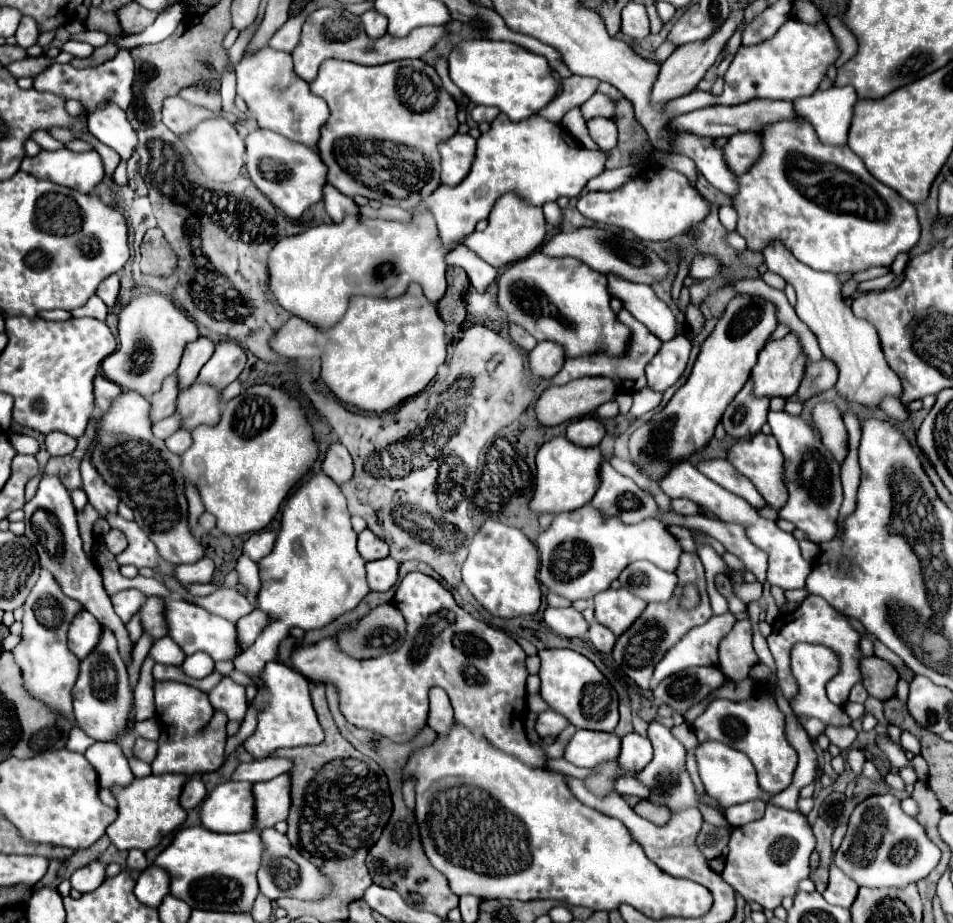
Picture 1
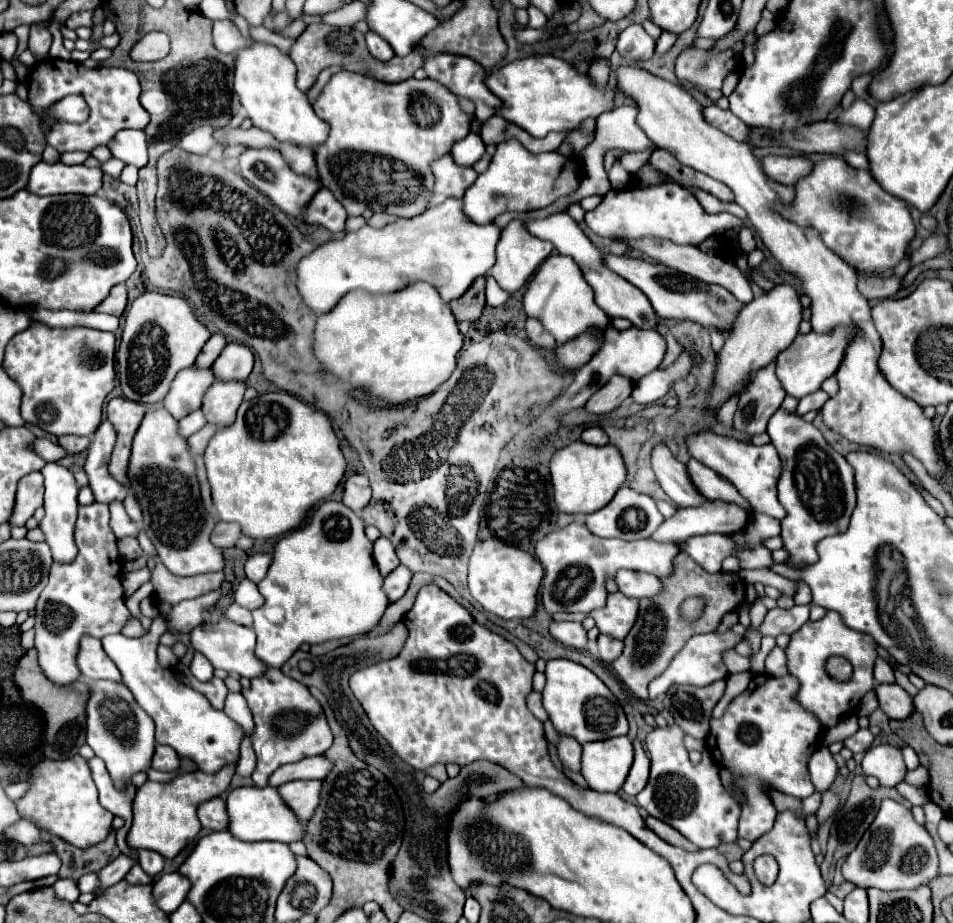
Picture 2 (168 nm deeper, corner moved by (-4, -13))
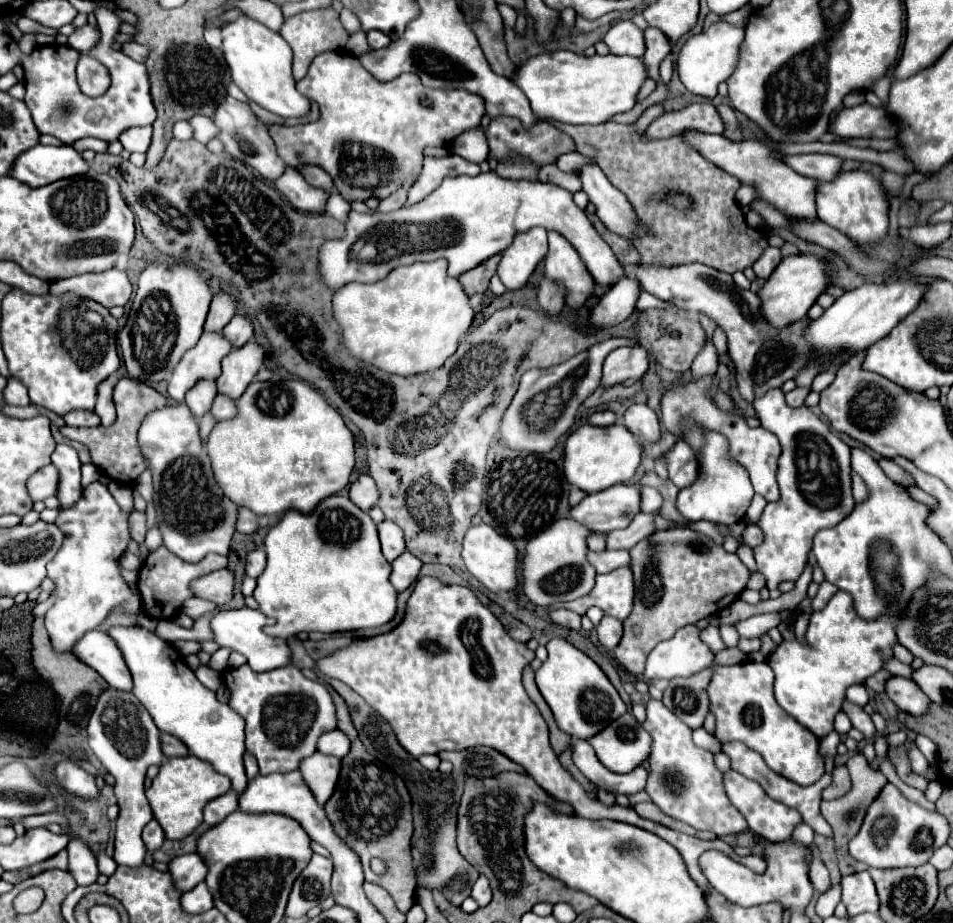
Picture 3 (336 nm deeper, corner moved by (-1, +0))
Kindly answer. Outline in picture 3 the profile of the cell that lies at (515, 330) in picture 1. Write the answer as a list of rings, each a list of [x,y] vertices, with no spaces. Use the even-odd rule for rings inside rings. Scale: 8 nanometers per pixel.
[[[541,280],[539,292],[537,292],[537,304],[547,316],[557,316],[563,308],[563,290],[561,290],[561,286],[557,286],[549,280]]]

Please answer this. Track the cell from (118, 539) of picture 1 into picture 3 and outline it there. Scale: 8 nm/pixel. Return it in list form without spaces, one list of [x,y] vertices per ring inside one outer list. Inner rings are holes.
[[[131,512],[131,516],[129,516],[129,532],[131,532],[131,538],[133,538],[137,544],[143,544],[145,532],[147,532],[145,514],[141,514],[141,512]]]

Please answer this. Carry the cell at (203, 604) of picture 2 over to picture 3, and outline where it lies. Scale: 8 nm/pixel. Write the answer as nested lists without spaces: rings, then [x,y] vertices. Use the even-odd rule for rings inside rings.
[[[223,568],[193,580],[189,588],[195,598],[203,598],[203,600],[215,602],[217,606],[225,606],[233,598],[233,586],[235,586],[233,572]]]

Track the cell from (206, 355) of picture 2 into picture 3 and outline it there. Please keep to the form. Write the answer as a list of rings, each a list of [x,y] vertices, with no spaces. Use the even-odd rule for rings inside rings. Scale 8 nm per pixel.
[[[217,294],[211,302],[211,308],[209,308],[205,332],[221,332],[233,316],[235,316],[233,298],[229,298],[229,294]]]

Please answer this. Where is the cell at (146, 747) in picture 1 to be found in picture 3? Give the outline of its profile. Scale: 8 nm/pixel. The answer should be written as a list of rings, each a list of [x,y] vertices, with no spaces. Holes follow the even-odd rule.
[[[161,734],[161,750],[165,756],[185,756],[187,746],[171,734]]]

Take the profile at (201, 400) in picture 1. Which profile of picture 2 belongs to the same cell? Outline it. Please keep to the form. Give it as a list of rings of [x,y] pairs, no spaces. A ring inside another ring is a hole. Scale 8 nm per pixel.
[[[216,381],[204,395],[202,411],[208,423],[230,425],[236,419],[236,411],[244,399],[246,383],[244,381]]]

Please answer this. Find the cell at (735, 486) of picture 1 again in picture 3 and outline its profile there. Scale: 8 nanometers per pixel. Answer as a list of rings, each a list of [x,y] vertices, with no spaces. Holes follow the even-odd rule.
[[[677,440],[677,444],[667,452],[667,470],[669,480],[677,488],[691,486],[699,472],[699,460],[693,446],[689,446],[685,440]]]

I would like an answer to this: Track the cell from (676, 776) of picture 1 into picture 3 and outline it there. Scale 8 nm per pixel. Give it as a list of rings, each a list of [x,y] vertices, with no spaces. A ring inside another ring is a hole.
[[[651,698],[647,704],[647,720],[643,728],[653,738],[649,756],[651,770],[645,792],[667,816],[687,822],[695,830],[709,830],[715,836],[739,834],[747,830],[745,818],[725,794],[723,774],[715,768],[713,754],[693,744],[691,728],[685,726],[685,722],[681,722],[663,702]]]

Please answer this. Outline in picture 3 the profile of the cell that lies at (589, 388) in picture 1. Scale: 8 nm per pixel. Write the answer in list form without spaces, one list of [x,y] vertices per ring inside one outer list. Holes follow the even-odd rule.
[[[641,346],[617,348],[605,360],[601,386],[611,388],[629,378],[641,380],[643,374],[647,372],[647,368],[649,368],[649,356],[647,356],[645,348],[641,348]]]

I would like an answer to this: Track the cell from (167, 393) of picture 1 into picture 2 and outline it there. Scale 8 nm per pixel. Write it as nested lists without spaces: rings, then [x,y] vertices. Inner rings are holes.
[[[186,367],[176,375],[172,381],[172,387],[164,399],[164,407],[172,413],[174,419],[182,419],[190,411],[198,409],[204,397],[204,391],[216,381],[212,367],[202,369],[202,367]]]

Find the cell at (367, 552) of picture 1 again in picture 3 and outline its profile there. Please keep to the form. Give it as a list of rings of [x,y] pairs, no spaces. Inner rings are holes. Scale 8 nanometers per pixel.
[[[383,520],[381,524],[377,524],[377,530],[381,538],[383,556],[387,558],[387,562],[393,562],[399,554],[405,552],[405,540],[403,540],[401,528],[389,520]]]

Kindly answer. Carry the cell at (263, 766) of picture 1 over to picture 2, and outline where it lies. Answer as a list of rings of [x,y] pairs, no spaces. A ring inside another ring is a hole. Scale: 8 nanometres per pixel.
[[[324,755],[308,757],[308,759],[302,759],[298,763],[280,767],[270,777],[270,785],[280,787],[280,785],[294,781],[294,779],[324,779],[324,775],[328,775],[330,769],[332,769],[332,761],[328,757],[324,757]]]

